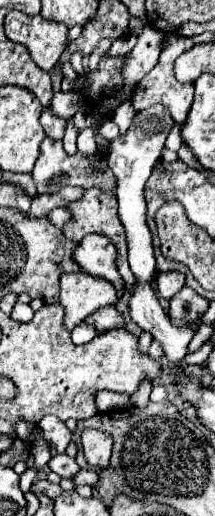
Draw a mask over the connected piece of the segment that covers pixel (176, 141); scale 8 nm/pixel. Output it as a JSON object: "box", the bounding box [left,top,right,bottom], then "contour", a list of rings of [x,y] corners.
{"box":[165,127,183,151],"contour":[[[173,127],[173,129],[171,129],[171,133],[169,133],[169,139],[167,139],[165,147],[167,147],[167,149],[171,149],[171,151],[179,151],[179,149],[181,149],[181,145],[183,145],[181,129],[179,129],[179,127]]]}

